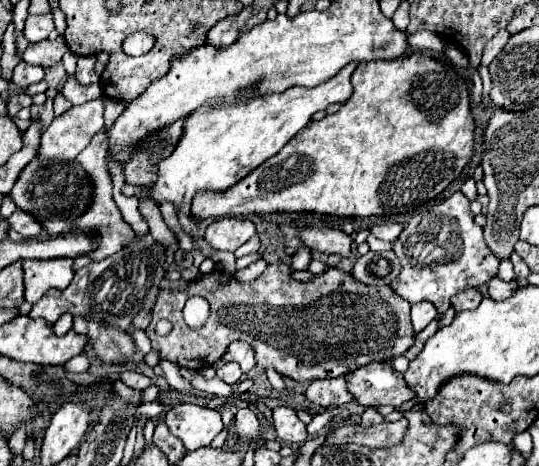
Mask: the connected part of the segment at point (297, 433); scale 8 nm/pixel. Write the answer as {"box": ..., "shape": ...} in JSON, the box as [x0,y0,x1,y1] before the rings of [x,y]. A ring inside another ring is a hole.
{"box":[272,406,308,442],"shape":[[[278,406],[272,410],[272,420],[274,420],[274,428],[276,434],[282,442],[304,442],[308,432],[306,432],[306,424],[296,416],[294,408],[288,406]]]}

